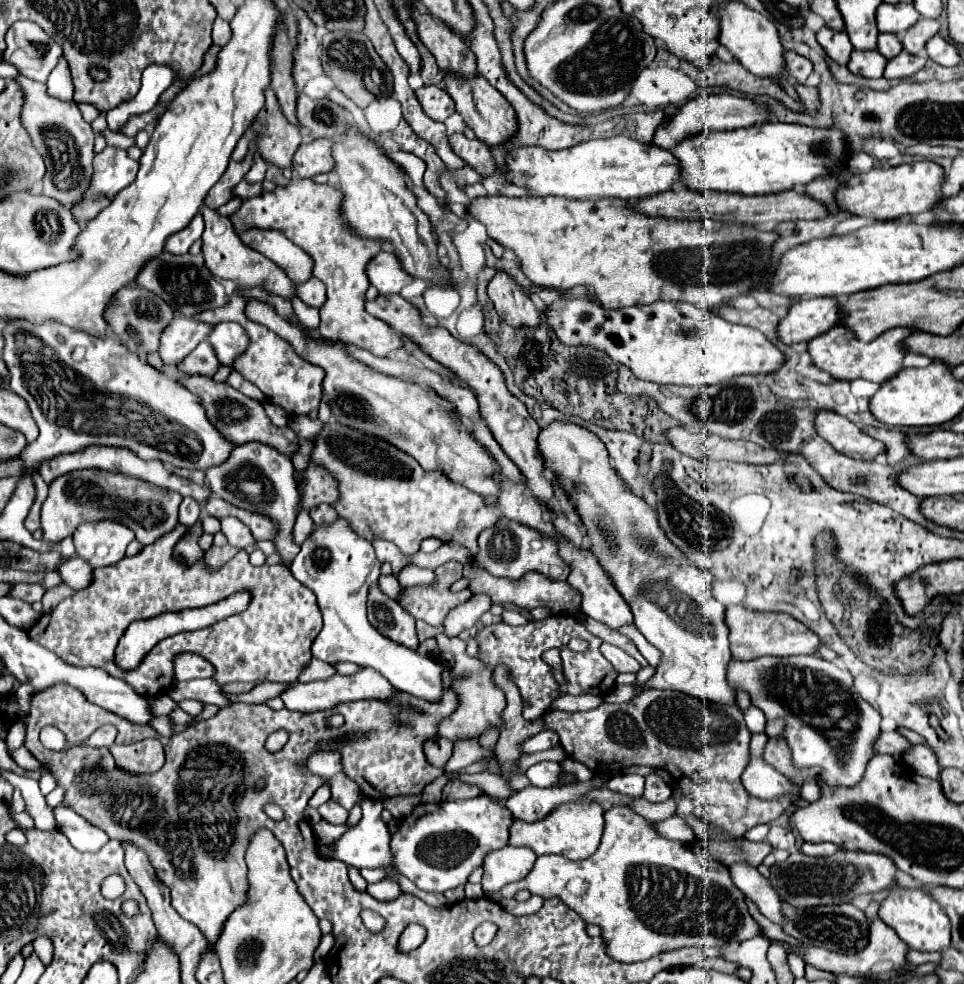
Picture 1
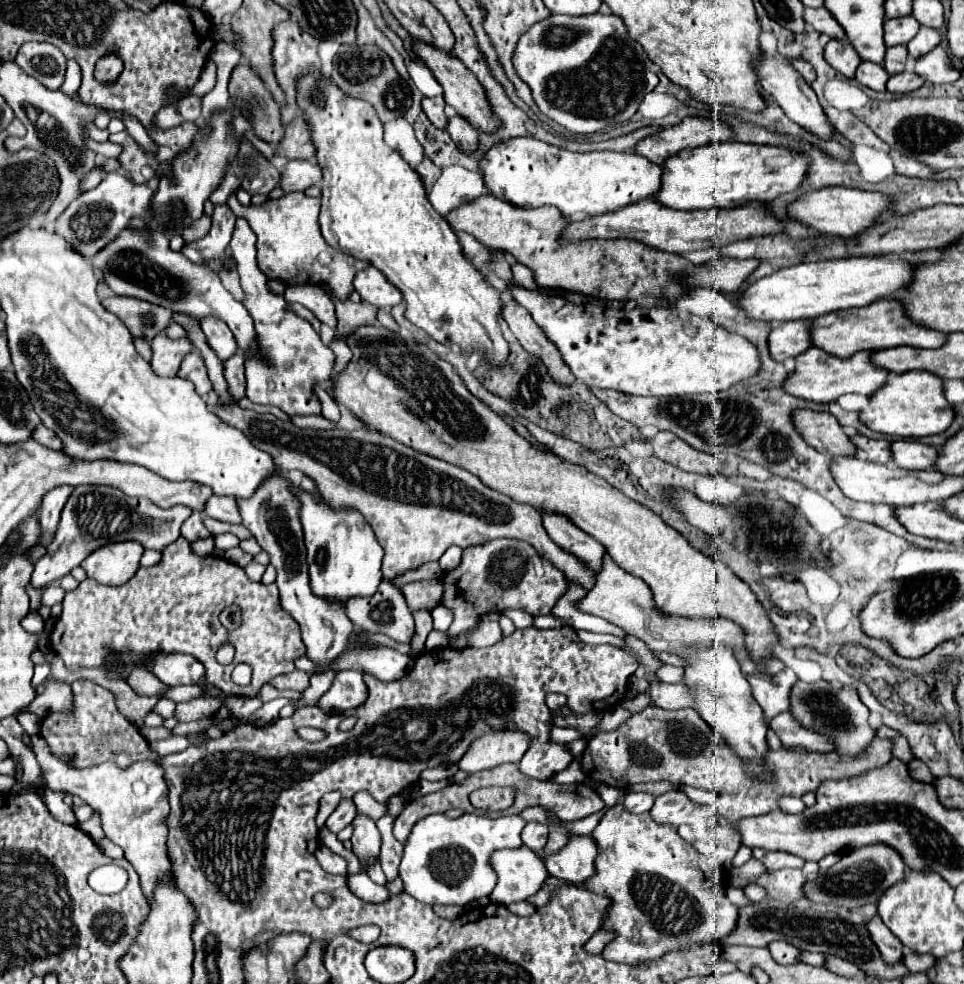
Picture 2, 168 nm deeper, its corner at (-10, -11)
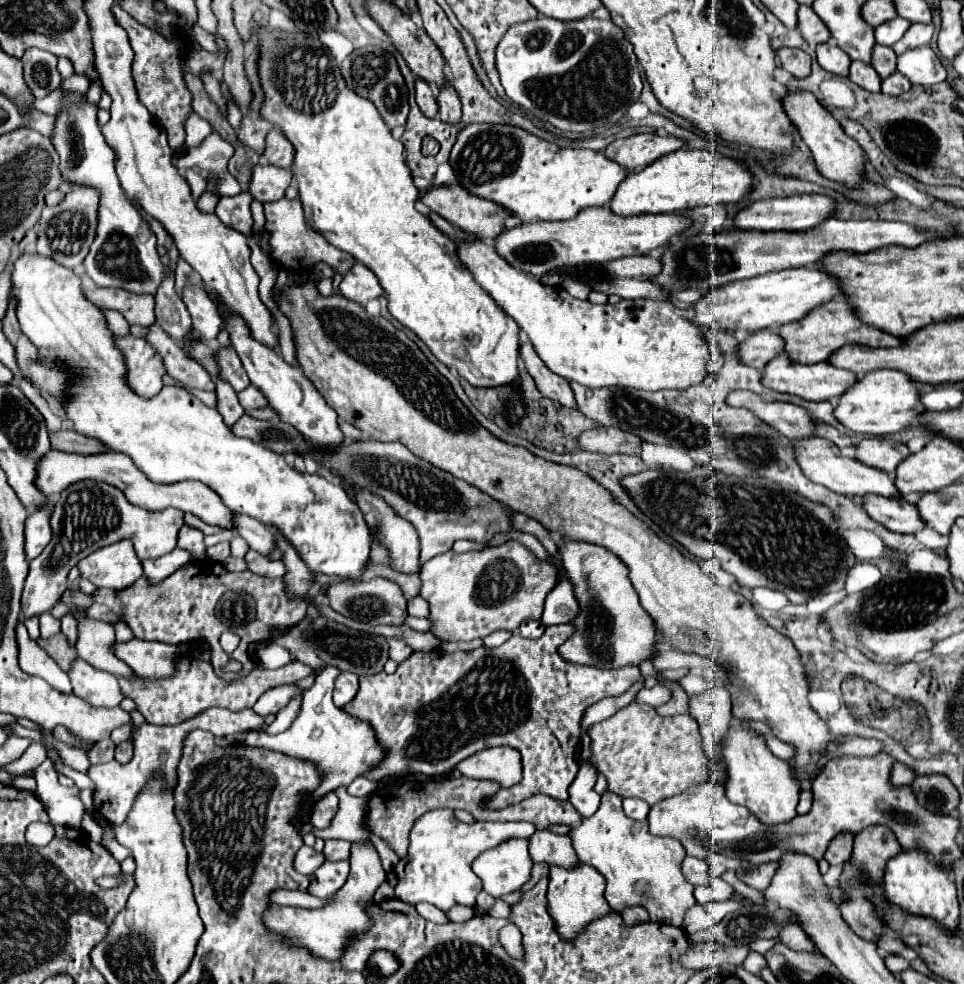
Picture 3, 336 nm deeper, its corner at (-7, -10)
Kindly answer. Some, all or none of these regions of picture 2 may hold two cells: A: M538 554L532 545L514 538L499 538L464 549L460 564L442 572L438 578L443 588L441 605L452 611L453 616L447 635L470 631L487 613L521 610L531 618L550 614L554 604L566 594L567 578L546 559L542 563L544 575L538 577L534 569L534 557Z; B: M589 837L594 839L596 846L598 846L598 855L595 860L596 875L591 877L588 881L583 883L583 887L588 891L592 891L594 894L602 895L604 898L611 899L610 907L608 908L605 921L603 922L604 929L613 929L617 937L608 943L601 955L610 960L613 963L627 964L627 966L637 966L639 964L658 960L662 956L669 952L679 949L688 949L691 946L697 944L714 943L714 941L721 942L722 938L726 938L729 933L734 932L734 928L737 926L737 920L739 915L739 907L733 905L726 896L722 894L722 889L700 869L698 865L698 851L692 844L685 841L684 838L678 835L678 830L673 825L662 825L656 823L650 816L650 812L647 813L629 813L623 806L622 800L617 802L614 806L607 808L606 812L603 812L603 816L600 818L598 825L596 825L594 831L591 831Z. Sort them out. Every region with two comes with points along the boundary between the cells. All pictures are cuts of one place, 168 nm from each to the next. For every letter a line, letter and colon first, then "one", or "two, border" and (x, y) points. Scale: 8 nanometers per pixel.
A: one
B: one

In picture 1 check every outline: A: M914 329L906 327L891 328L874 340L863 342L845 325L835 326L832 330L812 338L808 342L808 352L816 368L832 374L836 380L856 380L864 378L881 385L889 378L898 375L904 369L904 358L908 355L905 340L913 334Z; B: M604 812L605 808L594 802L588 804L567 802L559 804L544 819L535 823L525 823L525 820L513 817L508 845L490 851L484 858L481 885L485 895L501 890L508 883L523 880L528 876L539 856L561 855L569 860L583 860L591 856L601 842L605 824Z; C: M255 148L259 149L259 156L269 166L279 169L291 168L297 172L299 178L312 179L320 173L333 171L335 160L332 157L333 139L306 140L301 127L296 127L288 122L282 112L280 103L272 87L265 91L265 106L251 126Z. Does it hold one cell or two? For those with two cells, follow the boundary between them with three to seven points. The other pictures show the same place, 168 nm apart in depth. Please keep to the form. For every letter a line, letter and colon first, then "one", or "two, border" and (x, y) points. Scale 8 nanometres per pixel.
A: one
B: two, border (508, 845), (529, 847), (537, 856)
C: two, border (306, 141), (293, 154), (291, 167)

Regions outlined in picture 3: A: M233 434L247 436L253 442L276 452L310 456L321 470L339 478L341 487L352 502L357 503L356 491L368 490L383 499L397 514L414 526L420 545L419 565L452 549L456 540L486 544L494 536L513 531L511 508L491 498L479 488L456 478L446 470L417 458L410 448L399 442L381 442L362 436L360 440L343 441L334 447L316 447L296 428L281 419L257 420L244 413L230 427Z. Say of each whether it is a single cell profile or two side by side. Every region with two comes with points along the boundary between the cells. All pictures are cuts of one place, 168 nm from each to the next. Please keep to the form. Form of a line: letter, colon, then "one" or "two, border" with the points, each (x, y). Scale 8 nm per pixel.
A: one

